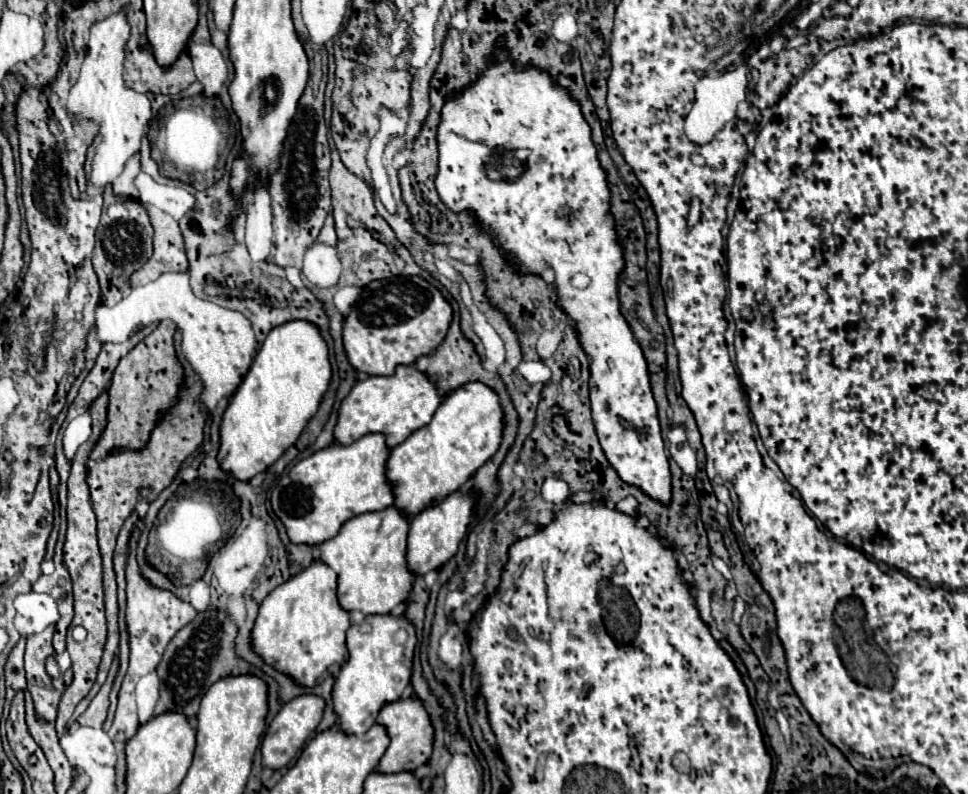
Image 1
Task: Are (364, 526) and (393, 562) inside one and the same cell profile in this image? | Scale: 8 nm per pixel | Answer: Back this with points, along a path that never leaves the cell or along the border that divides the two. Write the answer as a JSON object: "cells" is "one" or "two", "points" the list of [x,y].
{"cells":"one","points":[[385,548]]}

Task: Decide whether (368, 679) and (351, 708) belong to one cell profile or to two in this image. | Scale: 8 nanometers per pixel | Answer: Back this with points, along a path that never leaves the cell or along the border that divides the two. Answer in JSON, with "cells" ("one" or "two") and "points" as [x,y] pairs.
{"cells":"one","points":[[357,692]]}

